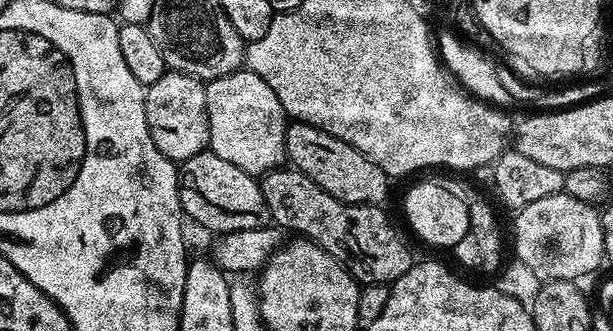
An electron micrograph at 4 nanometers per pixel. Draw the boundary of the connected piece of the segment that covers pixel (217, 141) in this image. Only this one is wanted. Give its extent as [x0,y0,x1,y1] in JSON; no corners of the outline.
[206,70,288,178]

